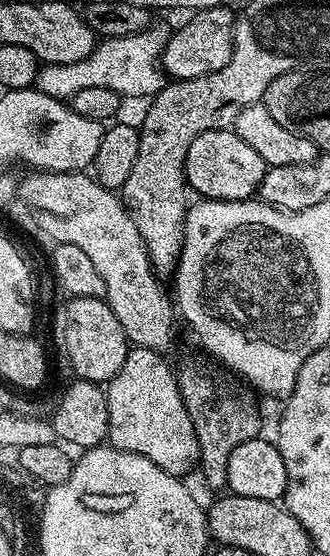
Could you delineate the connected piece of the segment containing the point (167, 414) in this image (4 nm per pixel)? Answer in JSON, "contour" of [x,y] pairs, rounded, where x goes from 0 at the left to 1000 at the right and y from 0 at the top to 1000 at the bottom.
{"contour":[[[397,622],[376,642],[376,656],[364,656],[364,671],[318,691],[321,727],[327,728],[330,802],[412,815],[424,822],[448,822],[461,836],[497,844],[497,851],[558,858],[600,840],[600,795],[594,772],[582,772],[582,750],[570,750],[570,736],[558,736],[558,721],[545,714],[539,678],[530,662],[515,662],[506,640],[488,631]]]}

